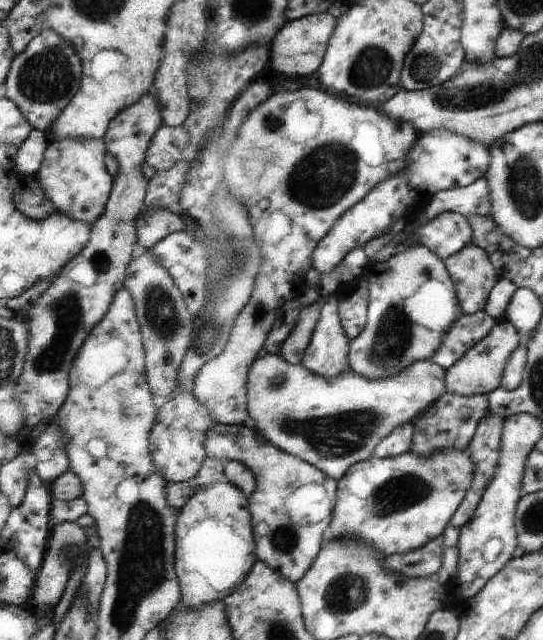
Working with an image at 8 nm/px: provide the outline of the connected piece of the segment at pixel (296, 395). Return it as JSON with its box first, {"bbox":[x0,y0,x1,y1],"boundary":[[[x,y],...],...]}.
{"bbox":[247,352,447,481],"boundary":[[[263,352],[249,367],[247,410],[260,437],[264,437],[264,440],[270,441],[282,451],[312,464],[338,481],[358,462],[364,462],[374,455],[381,439],[384,439],[390,431],[402,424],[414,422],[447,392],[445,370],[432,360],[422,360],[414,362],[400,374],[385,380],[363,378],[352,369],[348,369],[337,378],[325,378],[311,372],[302,364],[291,364],[280,353]]]}

